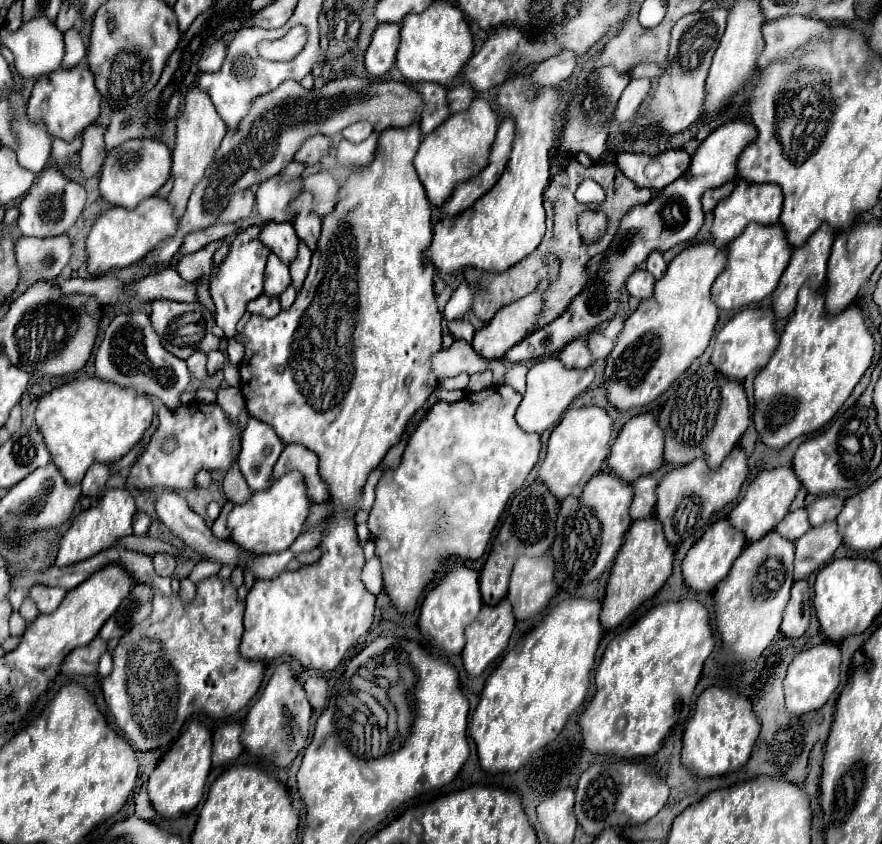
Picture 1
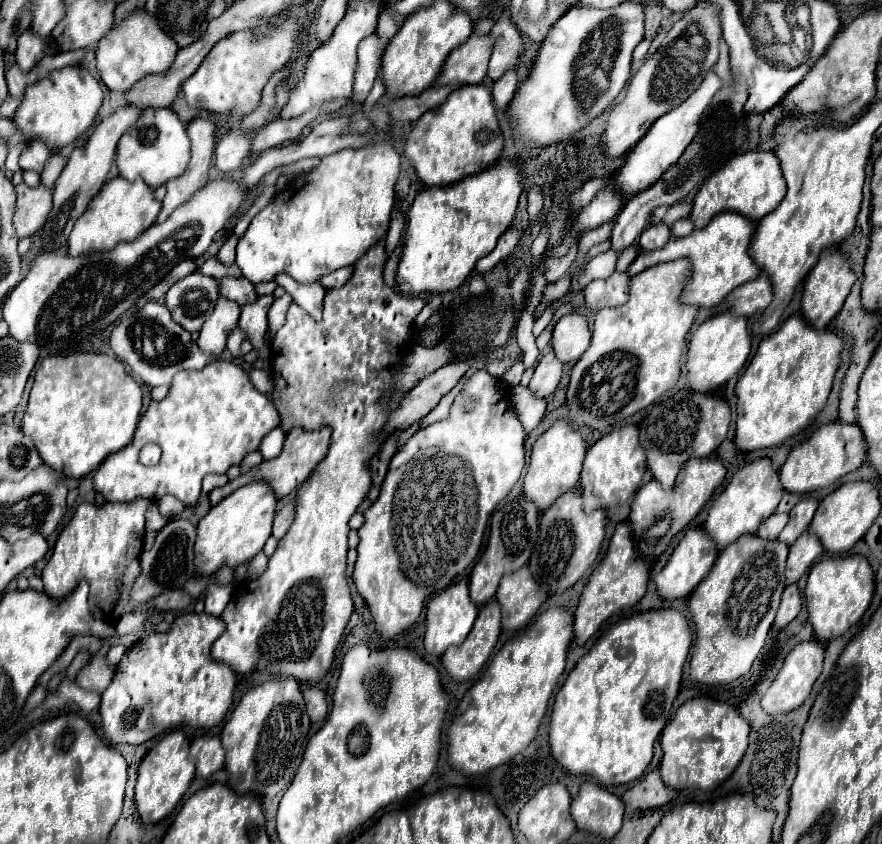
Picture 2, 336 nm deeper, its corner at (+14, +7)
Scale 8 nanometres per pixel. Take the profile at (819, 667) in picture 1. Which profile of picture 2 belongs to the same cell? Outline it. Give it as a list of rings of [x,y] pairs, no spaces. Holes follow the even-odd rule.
[[[810,640],[810,642],[802,642],[798,644],[784,660],[782,670],[778,672],[776,680],[772,682],[772,686],[768,688],[768,692],[762,698],[762,708],[768,714],[786,714],[796,710],[798,706],[802,706],[802,702],[808,698],[808,694],[812,692],[812,686],[816,682],[816,678],[822,672],[822,664],[824,664],[824,648],[820,642]]]

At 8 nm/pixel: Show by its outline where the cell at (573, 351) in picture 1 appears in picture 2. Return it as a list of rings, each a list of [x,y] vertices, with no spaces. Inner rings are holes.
[[[550,350],[550,352],[546,352],[542,358],[540,358],[540,362],[538,362],[538,366],[536,366],[536,370],[534,370],[534,376],[532,376],[532,380],[530,380],[530,392],[536,396],[536,398],[546,398],[546,396],[550,396],[554,390],[556,390],[556,386],[560,384],[560,378],[562,378],[562,362],[554,356],[554,352]]]

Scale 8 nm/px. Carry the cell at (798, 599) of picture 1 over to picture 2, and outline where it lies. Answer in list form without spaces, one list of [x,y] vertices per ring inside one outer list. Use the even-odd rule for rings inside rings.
[[[790,584],[790,586],[784,590],[784,594],[782,594],[782,602],[780,602],[780,608],[778,608],[774,626],[776,626],[776,628],[784,628],[786,624],[790,624],[790,622],[798,616],[800,608],[802,608],[802,600],[800,600],[798,586],[796,586],[796,584]]]

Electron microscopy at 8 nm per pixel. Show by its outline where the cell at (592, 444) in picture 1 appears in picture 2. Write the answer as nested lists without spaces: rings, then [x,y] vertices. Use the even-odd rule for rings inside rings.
[[[558,420],[554,426],[550,426],[532,446],[530,466],[522,480],[526,500],[534,502],[540,510],[546,510],[546,508],[550,508],[550,504],[554,504],[554,500],[558,496],[562,496],[568,490],[578,488],[586,450],[588,450],[588,446],[586,446],[584,438],[568,422]]]

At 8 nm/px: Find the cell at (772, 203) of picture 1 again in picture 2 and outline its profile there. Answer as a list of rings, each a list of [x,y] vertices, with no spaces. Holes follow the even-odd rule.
[[[752,150],[728,160],[716,174],[712,174],[698,190],[692,206],[692,222],[696,228],[704,228],[720,212],[738,212],[754,222],[772,212],[786,196],[786,182],[780,170],[780,162],[774,152]]]

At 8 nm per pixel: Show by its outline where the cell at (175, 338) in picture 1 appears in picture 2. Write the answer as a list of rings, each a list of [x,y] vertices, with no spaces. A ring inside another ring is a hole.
[[[192,272],[178,280],[166,294],[166,306],[172,318],[188,332],[200,332],[206,318],[212,314],[218,298],[216,278],[202,272]]]

